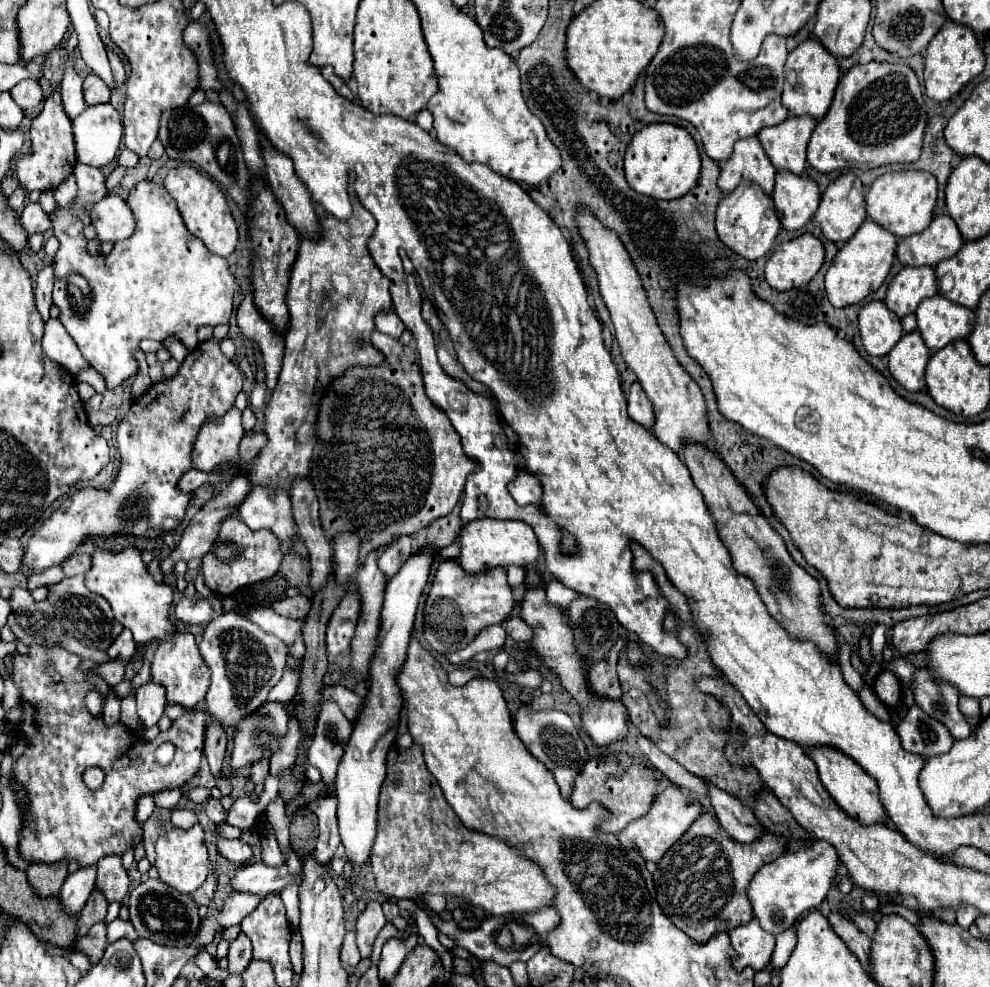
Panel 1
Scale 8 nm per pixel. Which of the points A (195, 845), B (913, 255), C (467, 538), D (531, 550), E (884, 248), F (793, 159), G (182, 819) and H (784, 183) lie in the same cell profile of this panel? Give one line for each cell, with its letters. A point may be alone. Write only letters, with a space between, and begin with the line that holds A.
A
B
C D
E
F
G
H

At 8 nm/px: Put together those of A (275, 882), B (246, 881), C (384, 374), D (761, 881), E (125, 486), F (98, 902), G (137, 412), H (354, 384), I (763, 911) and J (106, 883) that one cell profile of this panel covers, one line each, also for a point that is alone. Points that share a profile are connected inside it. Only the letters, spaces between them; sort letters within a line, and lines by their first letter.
A B
C H
D I
E G
F
J

